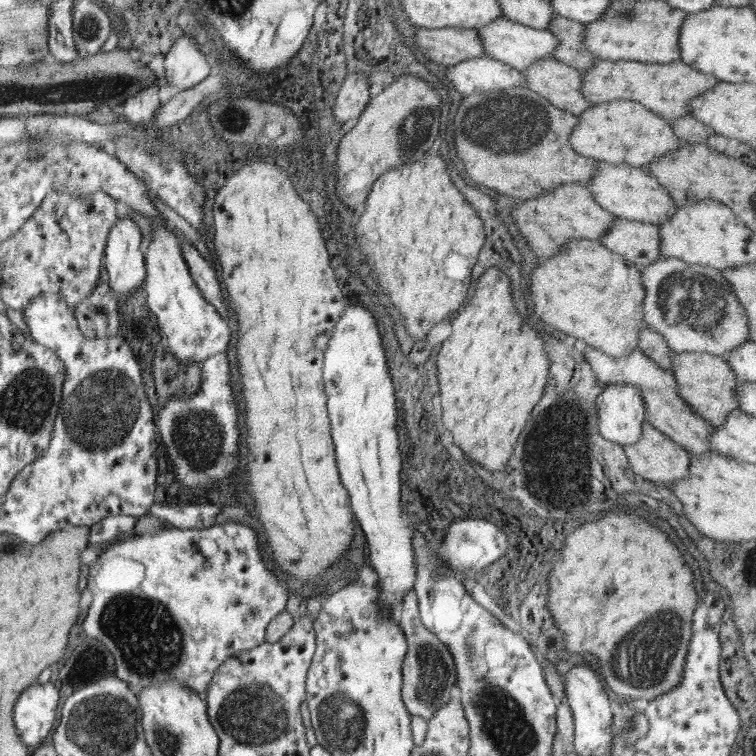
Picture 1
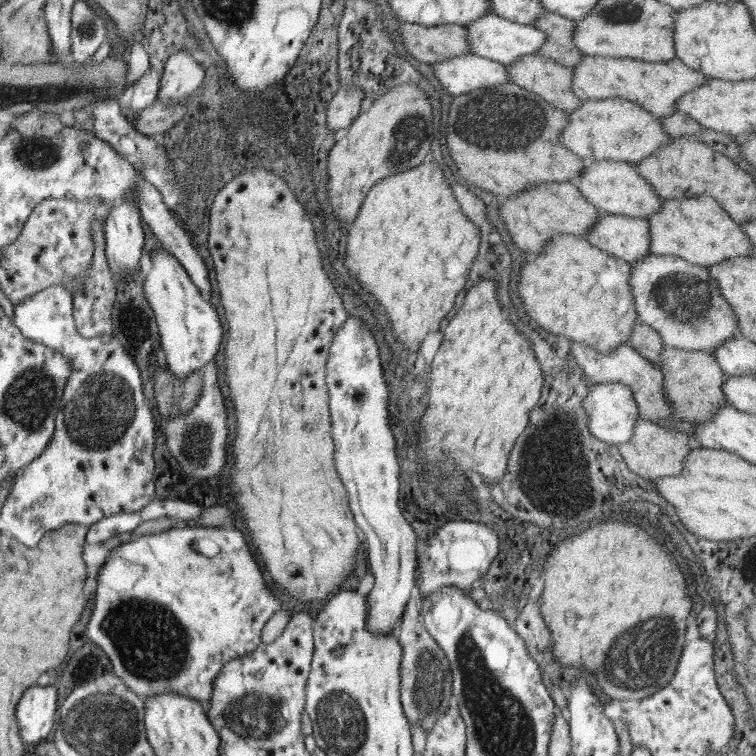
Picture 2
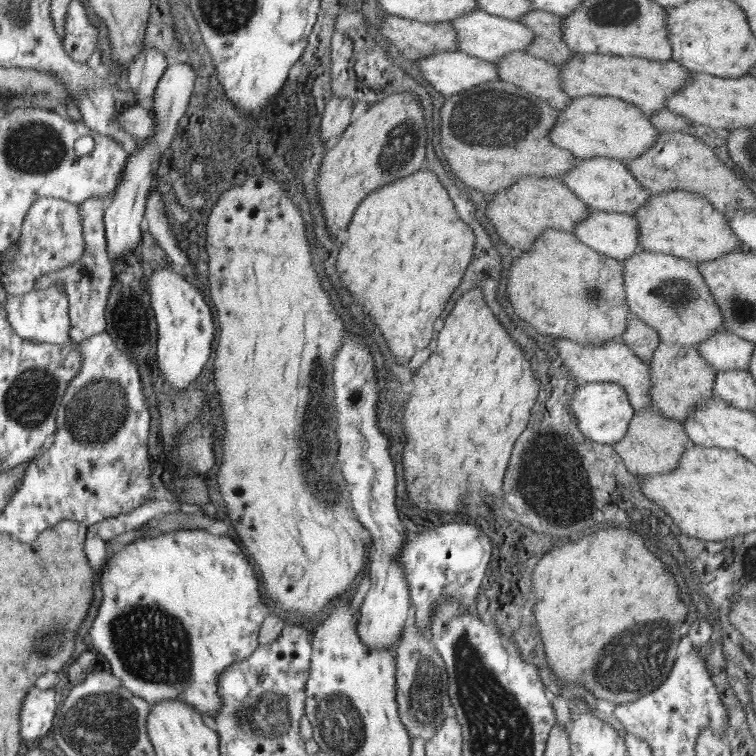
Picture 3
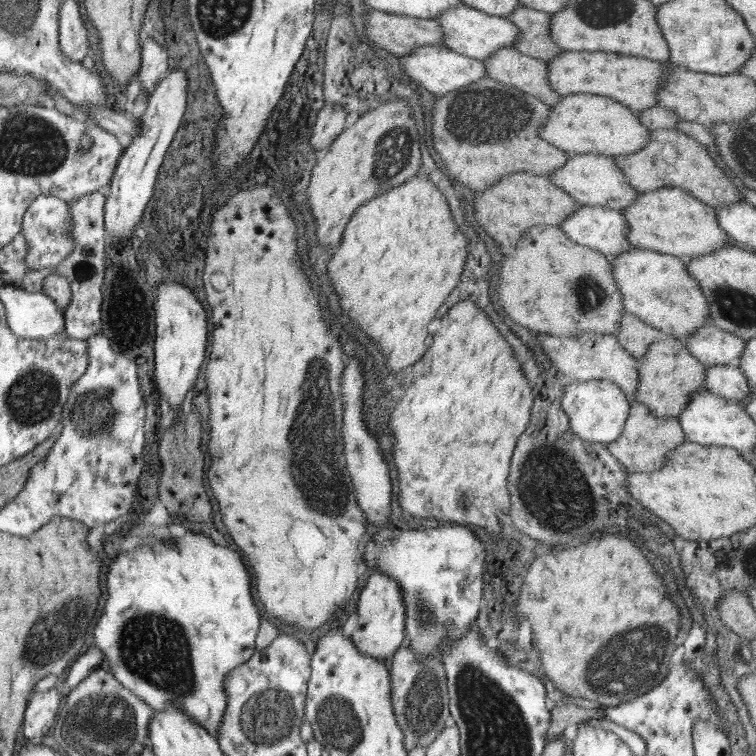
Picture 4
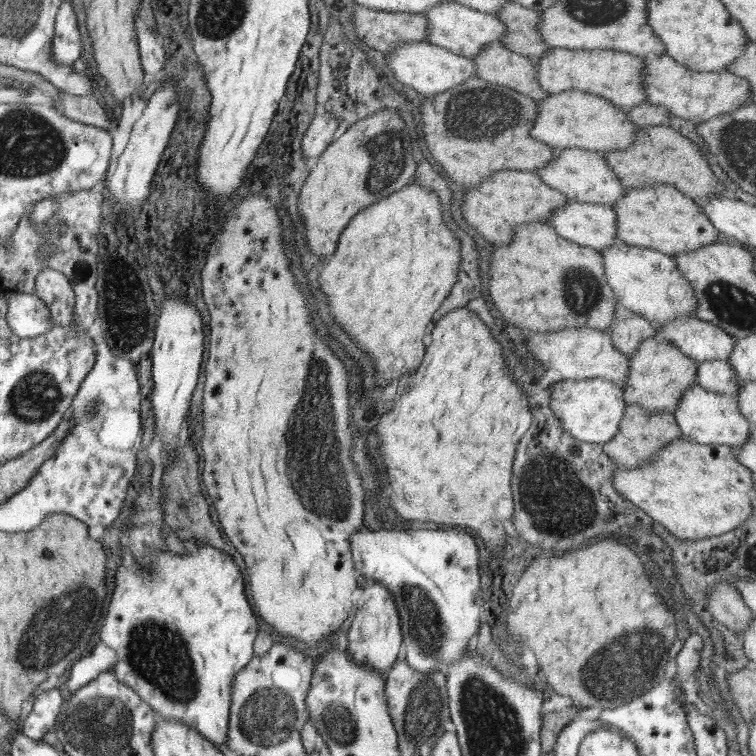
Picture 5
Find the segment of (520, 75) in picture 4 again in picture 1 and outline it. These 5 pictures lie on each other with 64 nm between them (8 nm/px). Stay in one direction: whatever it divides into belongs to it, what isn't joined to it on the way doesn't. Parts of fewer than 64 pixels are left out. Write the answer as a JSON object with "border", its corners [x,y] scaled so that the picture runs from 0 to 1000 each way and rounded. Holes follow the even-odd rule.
{"border":[[[714,78],[694,93],[697,116],[718,124],[733,140],[753,149],[770,151],[786,138],[770,122],[771,94],[762,93],[734,78]]]}

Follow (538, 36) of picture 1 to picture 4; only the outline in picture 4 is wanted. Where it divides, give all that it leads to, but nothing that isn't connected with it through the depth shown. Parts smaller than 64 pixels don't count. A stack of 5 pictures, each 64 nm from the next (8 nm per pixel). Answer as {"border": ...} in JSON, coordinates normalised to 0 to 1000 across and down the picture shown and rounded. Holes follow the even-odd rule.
{"border":[[[614,5],[594,11],[574,25],[583,32],[589,48],[586,61],[603,67],[604,71],[618,73],[619,77],[638,82],[649,77],[657,66],[679,63],[689,45],[688,38],[675,25],[651,21]]]}

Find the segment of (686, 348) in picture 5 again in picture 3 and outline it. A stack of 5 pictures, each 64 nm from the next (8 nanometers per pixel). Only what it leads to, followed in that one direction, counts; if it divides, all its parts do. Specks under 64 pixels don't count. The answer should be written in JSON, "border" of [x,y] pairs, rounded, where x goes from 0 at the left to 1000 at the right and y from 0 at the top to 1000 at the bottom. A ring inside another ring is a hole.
{"border":[[[963,438],[947,440],[921,460],[943,485],[952,489],[989,489],[999,455]]]}

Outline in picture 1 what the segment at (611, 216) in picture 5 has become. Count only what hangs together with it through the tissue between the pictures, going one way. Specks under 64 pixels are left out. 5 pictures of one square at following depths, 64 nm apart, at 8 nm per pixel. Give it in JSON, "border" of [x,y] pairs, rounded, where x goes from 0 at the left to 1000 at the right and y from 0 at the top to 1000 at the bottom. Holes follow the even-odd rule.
{"border":[[[816,287],[813,295],[791,319],[825,343],[840,348],[844,354],[857,353],[876,341],[872,299],[860,294],[844,294]]]}

